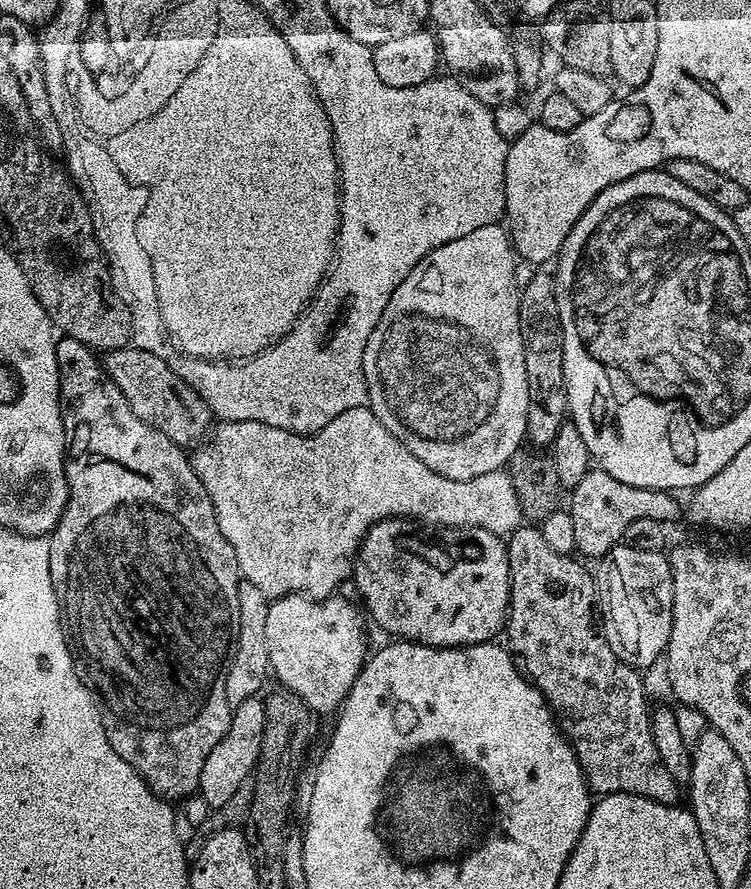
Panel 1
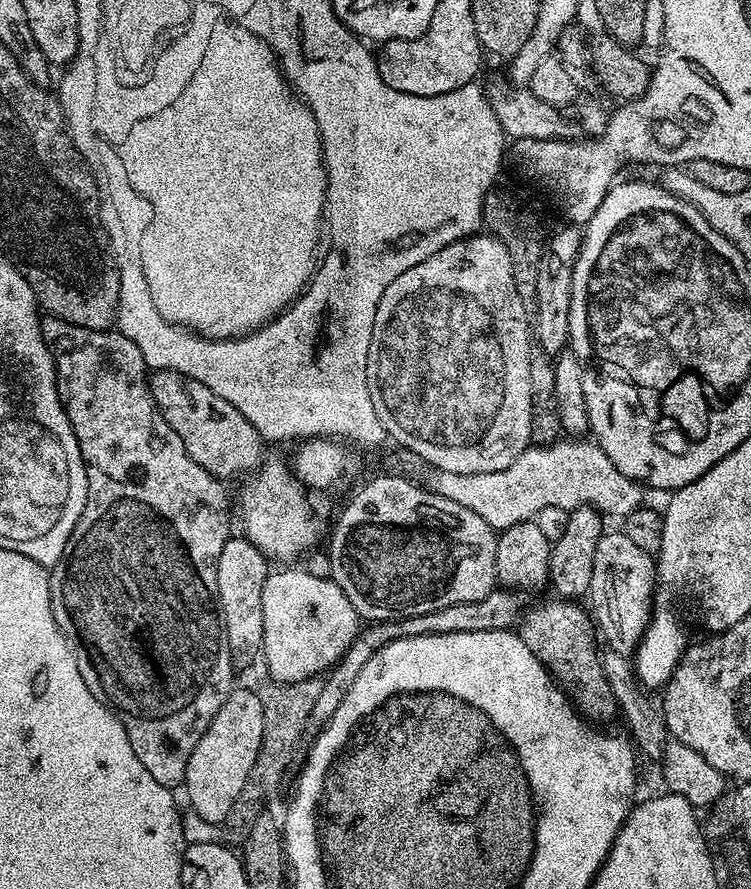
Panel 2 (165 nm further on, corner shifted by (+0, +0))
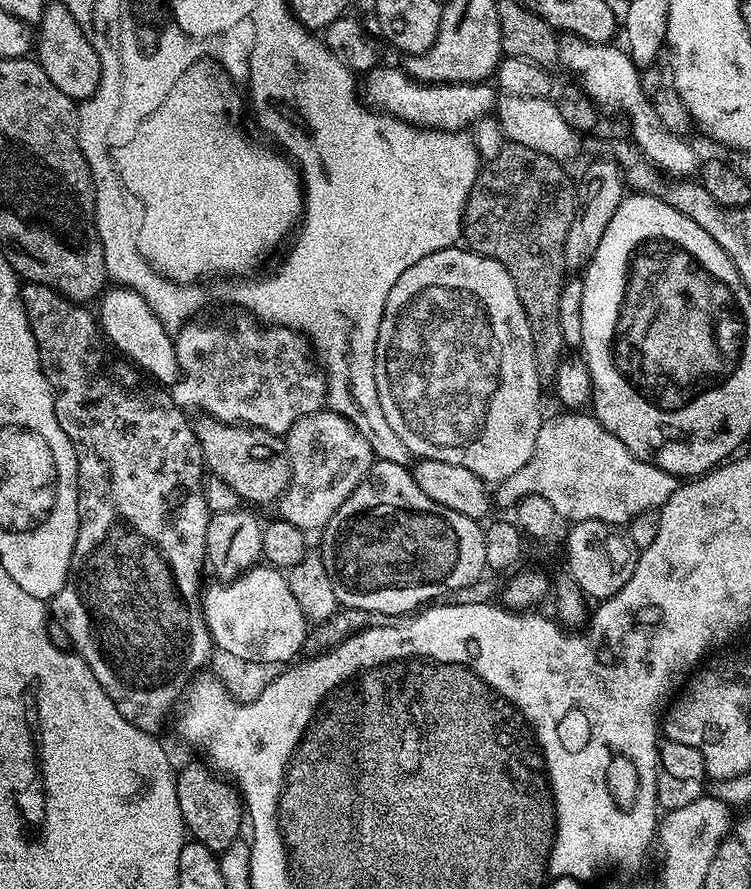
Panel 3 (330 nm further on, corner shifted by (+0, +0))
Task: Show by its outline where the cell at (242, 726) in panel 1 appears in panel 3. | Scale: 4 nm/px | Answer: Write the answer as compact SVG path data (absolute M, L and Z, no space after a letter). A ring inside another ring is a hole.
M207 763L188 764L184 769L179 769L176 772L176 789L178 810L182 810L187 835L195 843L219 854L241 839L240 827L243 824L245 827L246 824L246 809L242 797L227 779L217 775Z

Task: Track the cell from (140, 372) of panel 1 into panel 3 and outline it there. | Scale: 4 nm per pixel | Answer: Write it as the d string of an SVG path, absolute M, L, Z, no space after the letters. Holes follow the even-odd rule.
M211 418L197 419L194 427L207 471L211 475L222 478L222 482L226 482L226 486L230 486L230 490L234 490L235 494L240 496L241 501L253 500L256 504L272 506L288 490L292 476L290 454L287 453L287 446L281 437L261 428L250 428L247 424L227 424Z

